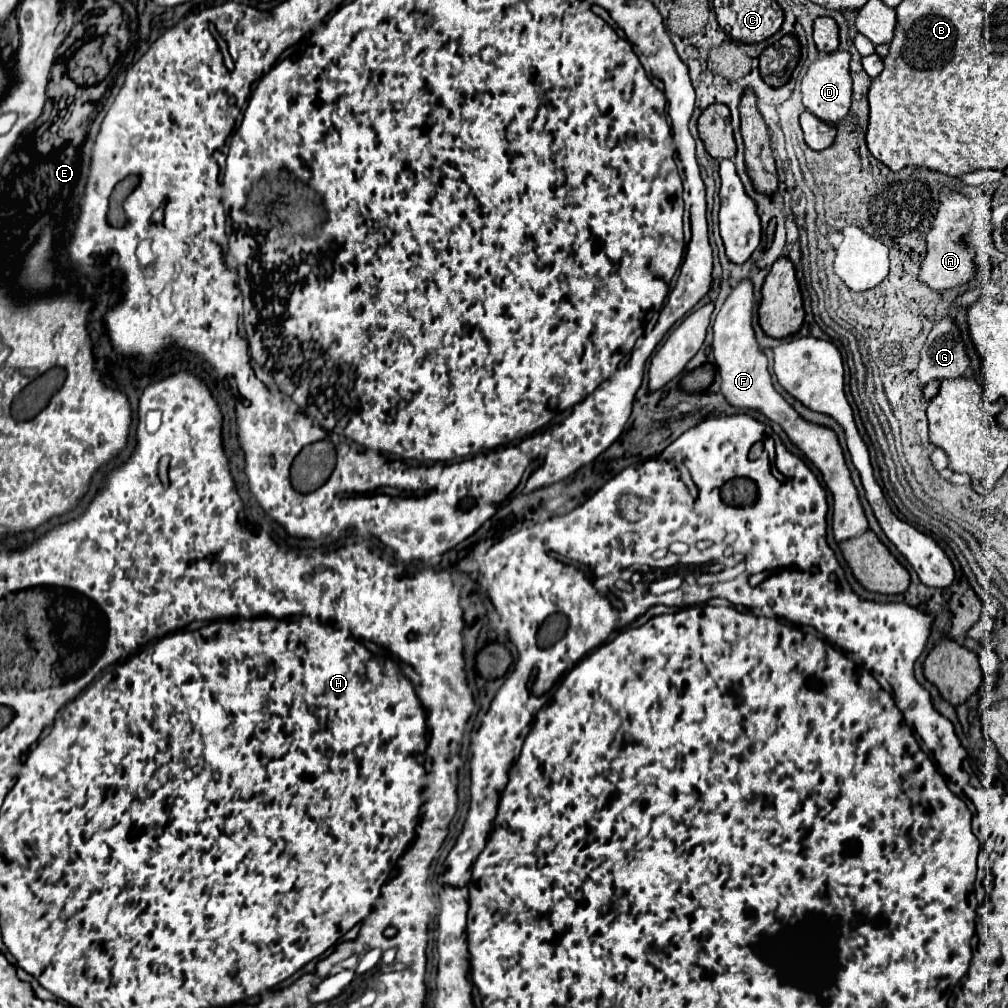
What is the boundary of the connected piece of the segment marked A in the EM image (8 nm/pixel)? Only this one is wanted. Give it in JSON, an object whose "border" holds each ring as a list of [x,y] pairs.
{"border":[[[949,188],[941,190],[941,206],[939,212],[933,220],[933,228],[927,234],[927,258],[923,260],[921,266],[921,274],[919,280],[927,282],[931,288],[953,288],[959,284],[965,284],[973,278],[975,272],[975,248],[963,244],[963,238],[967,236],[967,232],[973,226],[973,206],[971,206],[971,198],[953,192]]]}

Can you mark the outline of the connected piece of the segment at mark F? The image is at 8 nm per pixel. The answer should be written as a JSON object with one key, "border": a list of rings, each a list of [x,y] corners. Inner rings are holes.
{"border":[[[749,278],[741,280],[737,288],[729,294],[725,304],[721,306],[715,324],[713,324],[713,356],[717,374],[721,378],[721,392],[725,394],[727,402],[741,410],[761,410],[769,420],[783,426],[787,436],[803,450],[803,454],[821,470],[825,484],[833,492],[833,534],[837,542],[861,536],[867,528],[867,516],[859,498],[859,490],[853,484],[851,470],[845,462],[843,448],[839,444],[837,432],[819,426],[813,422],[807,422],[799,416],[799,412],[775,390],[771,374],[767,370],[767,356],[757,344],[755,330],[753,330],[753,282]]]}

